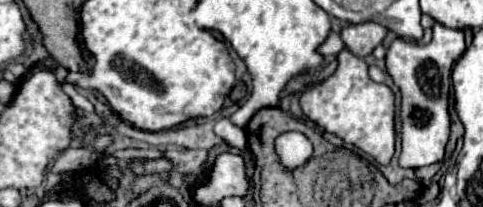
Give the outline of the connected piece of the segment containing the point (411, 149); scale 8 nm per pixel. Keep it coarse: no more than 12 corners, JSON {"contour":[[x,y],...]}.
{"contour":[[464,33],[394,39],[386,71],[402,93],[400,165],[442,161],[450,75]]}

